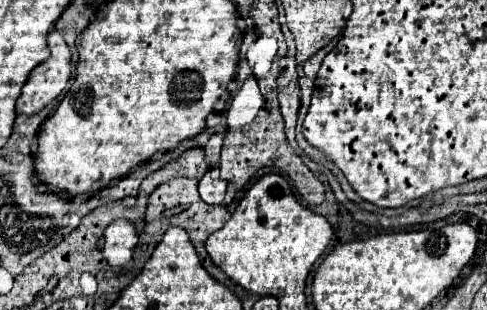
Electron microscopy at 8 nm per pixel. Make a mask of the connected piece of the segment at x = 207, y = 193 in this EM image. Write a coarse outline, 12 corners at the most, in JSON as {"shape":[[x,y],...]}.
{"shape":[[210,171],[200,179],[200,197],[218,205],[224,199],[228,183],[214,179]]}

